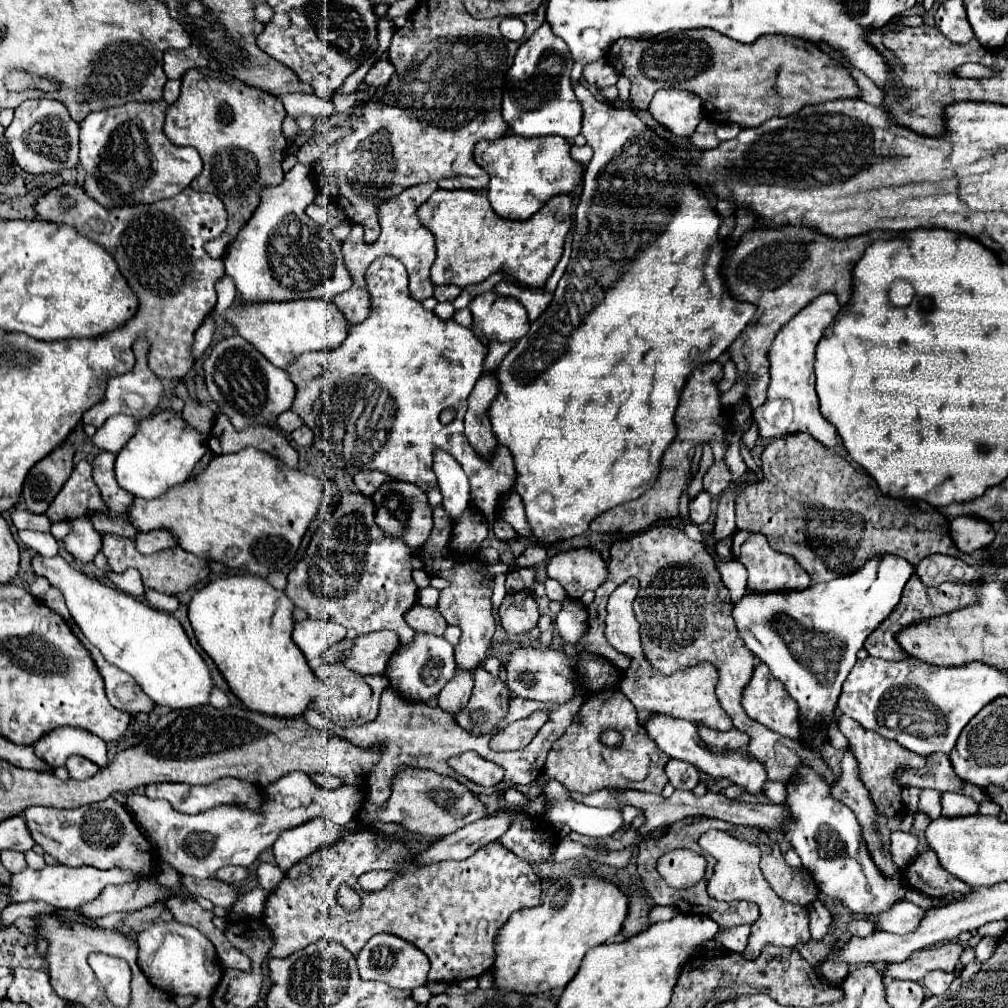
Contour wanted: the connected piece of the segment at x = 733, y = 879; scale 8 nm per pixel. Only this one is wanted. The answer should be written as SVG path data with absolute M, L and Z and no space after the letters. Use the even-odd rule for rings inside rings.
M709 830L705 832L701 838L699 838L699 844L701 848L711 854L715 858L715 848L733 848L729 850L729 856L725 860L717 860L717 864L731 864L731 866L725 866L725 870L729 872L723 872L723 896L721 900L749 900L749 902L755 902L759 906L759 918L751 924L751 934L749 934L749 944L747 944L747 950L743 954L743 958L751 960L751 958L757 958L759 952L763 950L765 944L775 944L775 946L787 946L787 948L793 948L797 944L805 944L811 940L811 932L809 932L809 912L807 908L803 906L797 906L797 904L791 904L791 902L785 902L781 900L773 890L771 886L765 882L761 870L759 870L759 848L745 842L745 840L739 840L727 832L719 832L719 830Z

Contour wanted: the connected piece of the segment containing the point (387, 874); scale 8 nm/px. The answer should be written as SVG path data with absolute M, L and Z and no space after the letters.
M379 870L379 872L367 872L363 876L359 876L359 886L365 892L379 892L383 890L391 880L395 880L399 874L391 872L391 870Z

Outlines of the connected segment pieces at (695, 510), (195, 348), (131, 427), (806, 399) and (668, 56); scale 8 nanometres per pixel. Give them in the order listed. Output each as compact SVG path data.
M703 490L697 494L697 498L689 502L689 518L693 524L701 526L709 520L709 514L711 514L711 496Z
M209 314L207 320L203 322L203 326L195 332L195 342L191 346L191 352L193 352L195 360L203 356L203 352L209 348L211 340L213 340L213 326L211 326L211 314Z
M125 414L111 416L101 428L97 428L97 434L91 440L101 450L117 454L129 442L129 438L135 434L137 422L139 420L135 416L125 416Z
M825 292L817 296L811 304L807 304L791 322L787 322L771 350L769 350L769 364L771 364L771 384L767 390L767 402L753 410L753 418L759 424L759 434L765 438L777 438L791 432L807 432L823 446L833 448L837 442L837 430L831 422L827 422L819 412L817 392L815 392L815 348L825 332L825 328L835 320L839 314L841 304L835 294Z
M707 28L671 30L667 34L647 40L619 38L619 42L615 42L611 50L607 50L605 58L615 66L619 74L631 80L633 110L647 110L653 94L659 88L679 88L699 94L705 106L705 116L709 116L713 122L731 120L743 128L755 128L767 122L767 118L791 116L807 104L821 104L839 98L859 98L861 94L855 78L841 62L833 60L817 46L807 46L807 42L791 42L789 38L759 38L759 42L755 44L743 44Z

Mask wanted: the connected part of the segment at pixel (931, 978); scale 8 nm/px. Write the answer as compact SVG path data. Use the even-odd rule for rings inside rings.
M935 972L935 974L927 974L927 978L923 978L923 984L931 994L937 996L937 994L943 994L949 988L953 978L955 976L949 974L949 972Z

